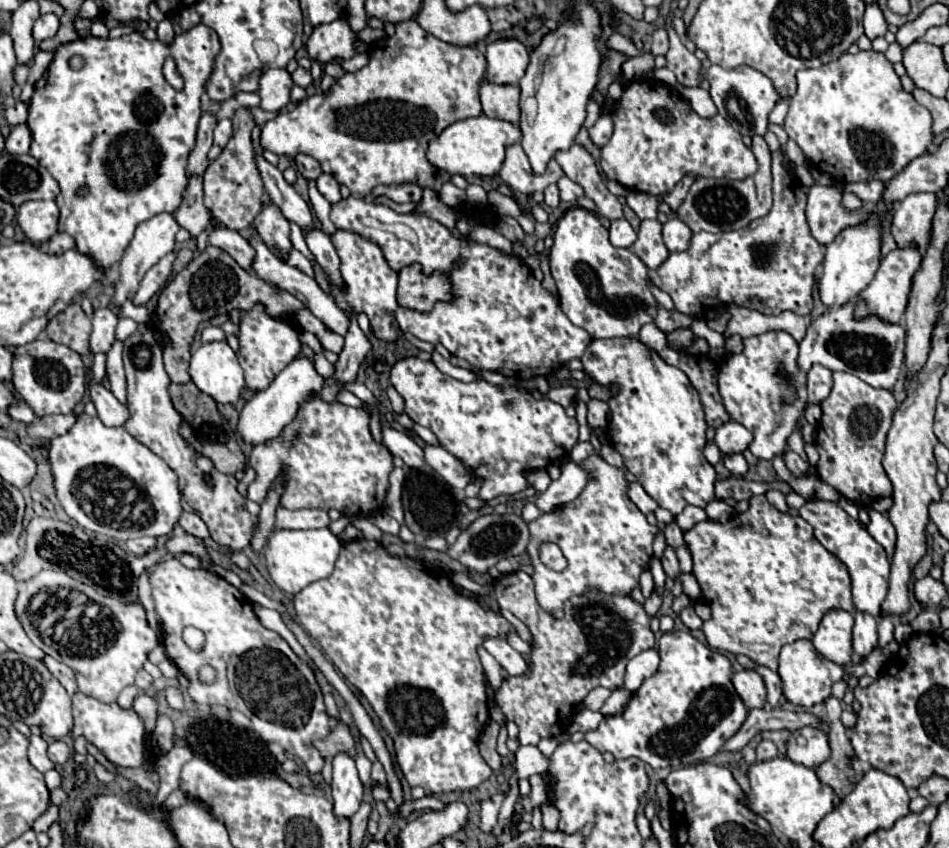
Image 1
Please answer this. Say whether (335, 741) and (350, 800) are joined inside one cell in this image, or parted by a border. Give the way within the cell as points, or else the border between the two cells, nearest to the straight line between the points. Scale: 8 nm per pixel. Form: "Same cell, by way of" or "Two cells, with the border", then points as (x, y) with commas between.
Two cells, with the border (328, 787), (332, 783), (332, 761), (334, 757), (338, 753), (348, 753), (348, 755), (352, 755), (355, 759)

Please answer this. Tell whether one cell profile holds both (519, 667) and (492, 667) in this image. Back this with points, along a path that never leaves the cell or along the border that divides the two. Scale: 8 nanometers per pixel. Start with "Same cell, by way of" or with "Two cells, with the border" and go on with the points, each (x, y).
Two cells, with the border (483, 646), (500, 663), (504, 673)

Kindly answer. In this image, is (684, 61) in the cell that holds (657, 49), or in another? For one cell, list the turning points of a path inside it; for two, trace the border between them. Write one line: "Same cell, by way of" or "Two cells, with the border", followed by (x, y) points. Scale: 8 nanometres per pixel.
Two cells, with the border (663, 26), (666, 28), (666, 31), (669, 35), (669, 49), (666, 53), (666, 56)

